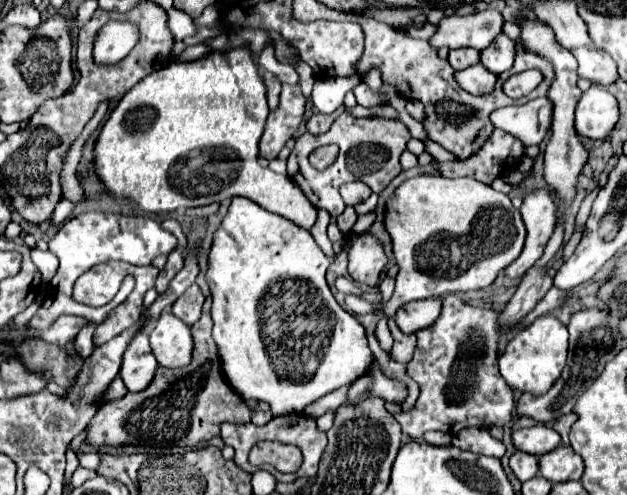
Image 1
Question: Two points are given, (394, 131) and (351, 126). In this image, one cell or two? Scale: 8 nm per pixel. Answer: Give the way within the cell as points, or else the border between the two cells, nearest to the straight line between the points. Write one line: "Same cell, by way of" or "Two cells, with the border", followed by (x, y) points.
Same cell, by way of (372, 138)

